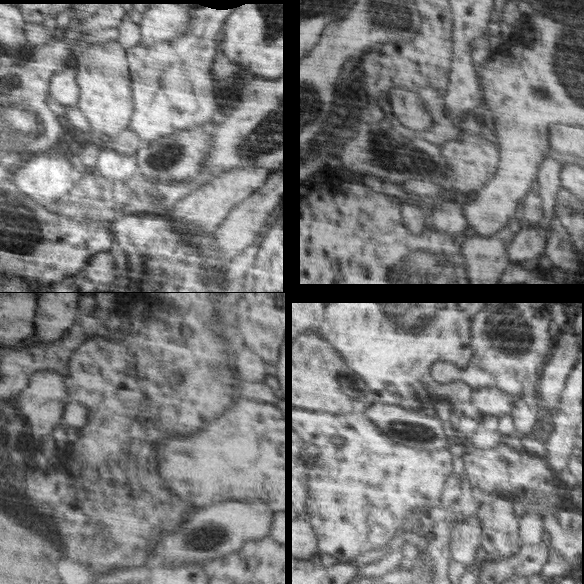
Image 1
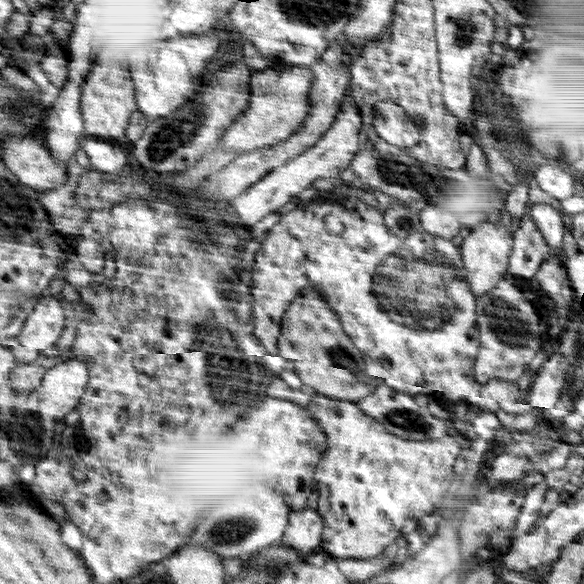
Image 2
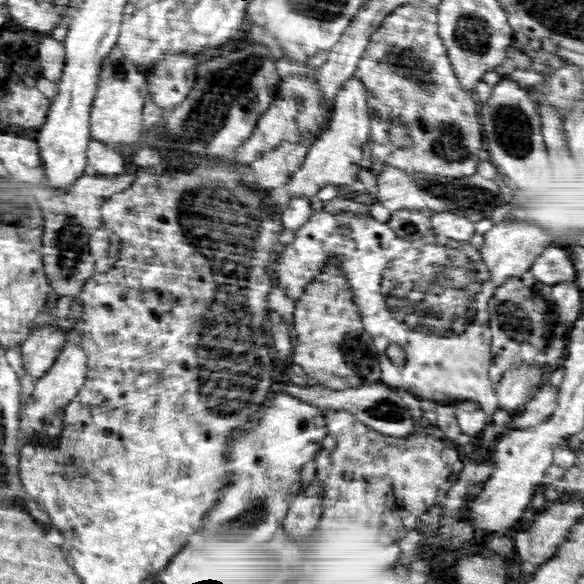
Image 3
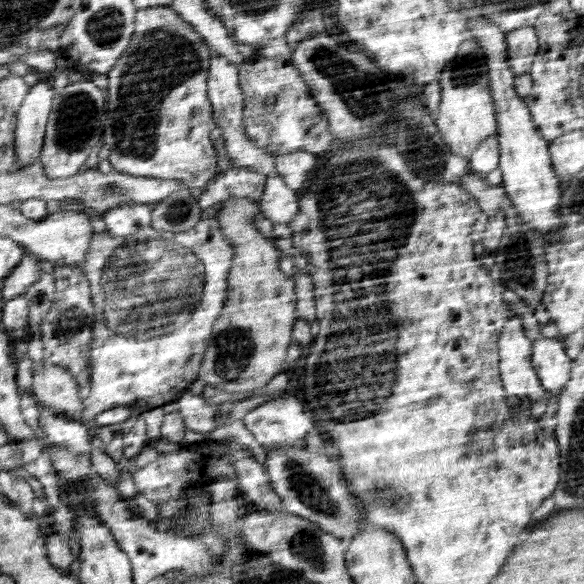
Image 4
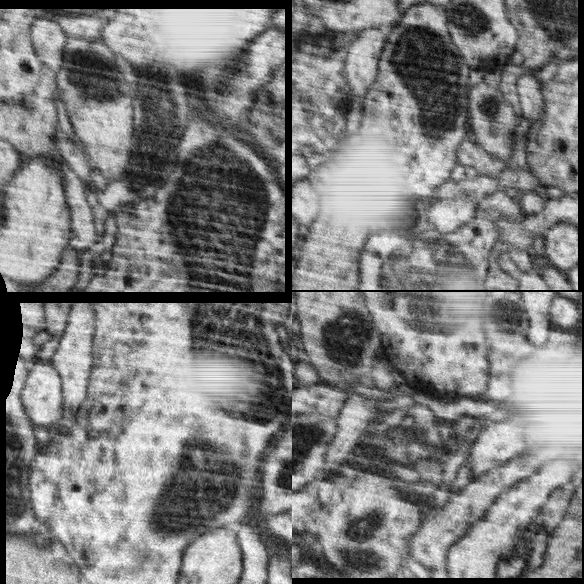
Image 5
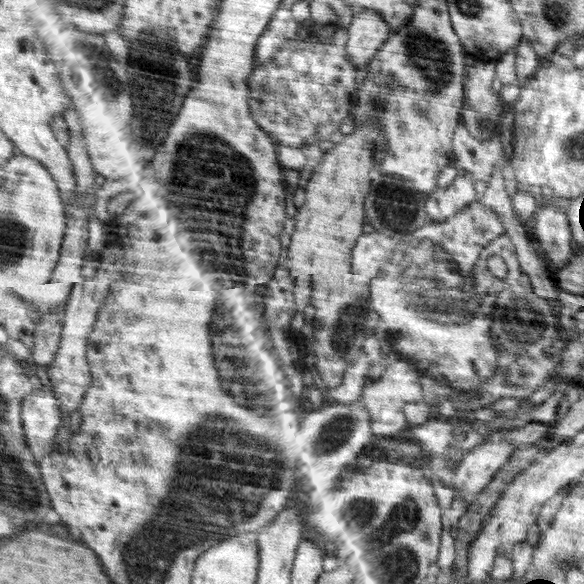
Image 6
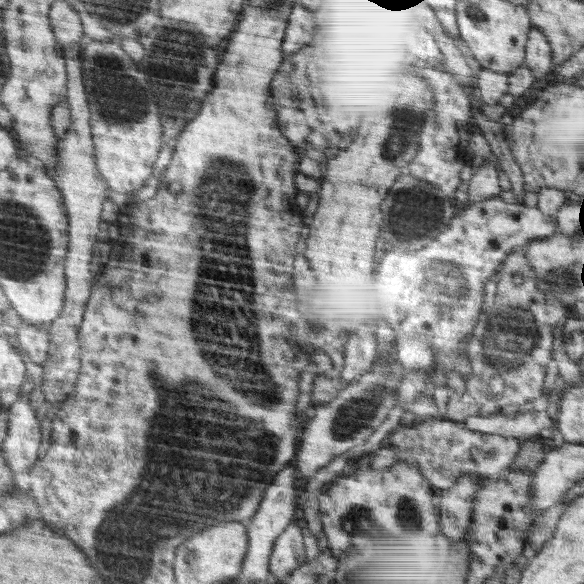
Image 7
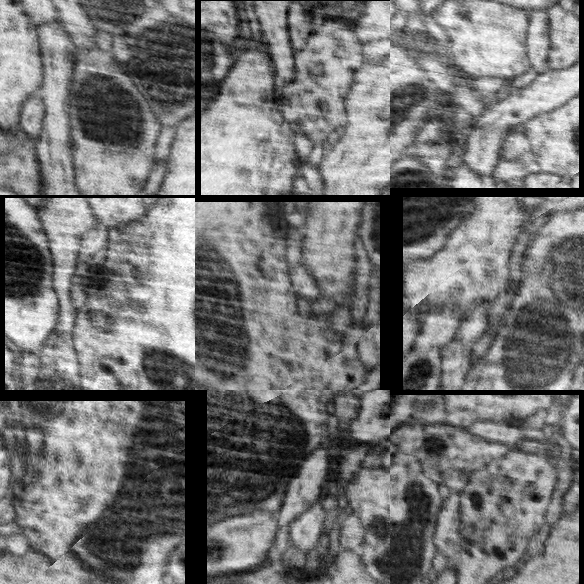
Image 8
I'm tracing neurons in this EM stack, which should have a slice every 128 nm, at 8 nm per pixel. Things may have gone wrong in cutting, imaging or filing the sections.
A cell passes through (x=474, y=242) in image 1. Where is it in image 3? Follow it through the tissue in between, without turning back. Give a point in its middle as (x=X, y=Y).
(x=512, y=246)

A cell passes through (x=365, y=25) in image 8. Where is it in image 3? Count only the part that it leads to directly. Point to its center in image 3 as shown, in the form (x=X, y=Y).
(x=335, y=160)

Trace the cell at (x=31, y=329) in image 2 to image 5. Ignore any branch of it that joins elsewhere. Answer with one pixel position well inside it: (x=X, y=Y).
(x=45, y=392)

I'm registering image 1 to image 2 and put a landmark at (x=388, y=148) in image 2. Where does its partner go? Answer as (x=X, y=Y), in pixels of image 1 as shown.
(x=399, y=134)

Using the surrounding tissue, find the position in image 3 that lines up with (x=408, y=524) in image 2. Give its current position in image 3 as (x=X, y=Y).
(x=397, y=521)

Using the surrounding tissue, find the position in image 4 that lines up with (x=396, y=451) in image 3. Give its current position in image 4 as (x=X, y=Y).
(x=187, y=454)

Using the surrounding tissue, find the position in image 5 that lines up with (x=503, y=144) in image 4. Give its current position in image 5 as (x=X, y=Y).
(x=70, y=152)

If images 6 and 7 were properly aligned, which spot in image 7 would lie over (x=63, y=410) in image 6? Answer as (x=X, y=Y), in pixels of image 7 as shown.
(x=52, y=397)

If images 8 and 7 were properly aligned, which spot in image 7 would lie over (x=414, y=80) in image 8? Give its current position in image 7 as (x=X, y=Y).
(x=432, y=82)

